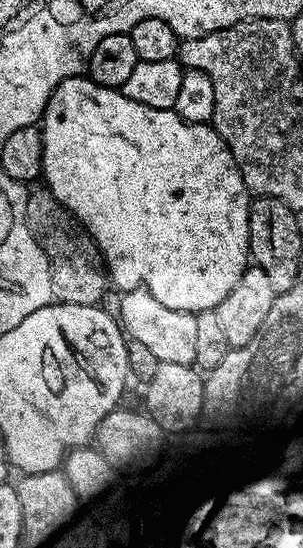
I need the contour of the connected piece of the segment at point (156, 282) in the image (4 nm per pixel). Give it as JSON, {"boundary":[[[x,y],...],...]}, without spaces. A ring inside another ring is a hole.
{"boundary":[[[75,75],[63,79],[56,86],[48,103],[44,106],[42,126],[40,127],[42,150],[42,179],[48,190],[58,197],[58,201],[66,210],[82,224],[88,236],[96,243],[96,250],[104,256],[106,274],[113,284],[120,289],[143,287],[162,305],[170,305],[170,309],[198,312],[215,309],[222,297],[234,287],[238,277],[242,277],[244,268],[249,266],[248,253],[248,204],[250,192],[242,181],[242,173],[220,134],[208,123],[191,123],[186,121],[175,110],[154,109],[150,105],[138,105],[138,101],[130,101],[123,90],[114,87],[103,87],[93,79],[84,75]]]}

